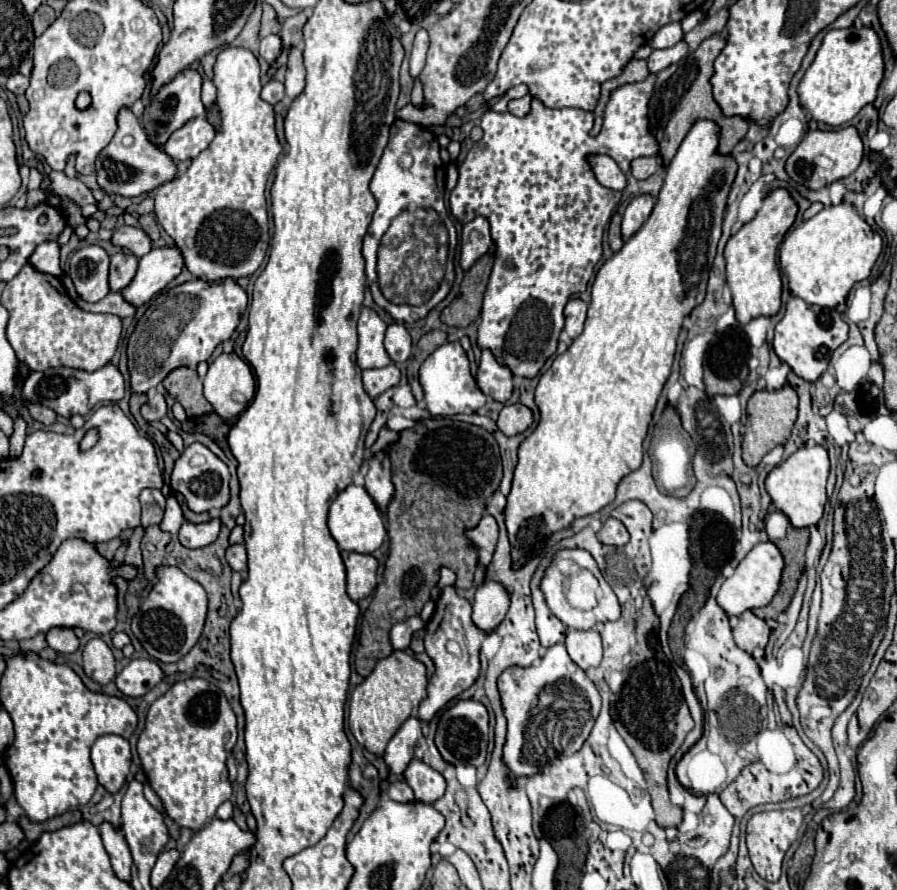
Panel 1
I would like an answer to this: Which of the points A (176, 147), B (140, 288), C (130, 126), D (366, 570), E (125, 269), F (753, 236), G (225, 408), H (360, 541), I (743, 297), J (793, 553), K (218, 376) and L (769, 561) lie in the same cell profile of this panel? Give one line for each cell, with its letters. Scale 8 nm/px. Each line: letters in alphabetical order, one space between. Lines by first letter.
A
B
C
D
E
F I
G K
H
J
L

